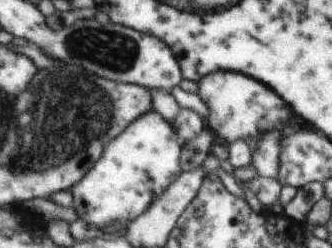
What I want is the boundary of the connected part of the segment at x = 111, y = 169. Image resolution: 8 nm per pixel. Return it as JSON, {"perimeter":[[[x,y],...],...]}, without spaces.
{"perimeter":[[[150,111],[142,115],[125,132],[107,146],[105,157],[73,189],[74,208],[79,217],[98,229],[113,228],[115,232],[136,222],[169,188],[184,174],[182,139],[175,126],[159,112]]]}

